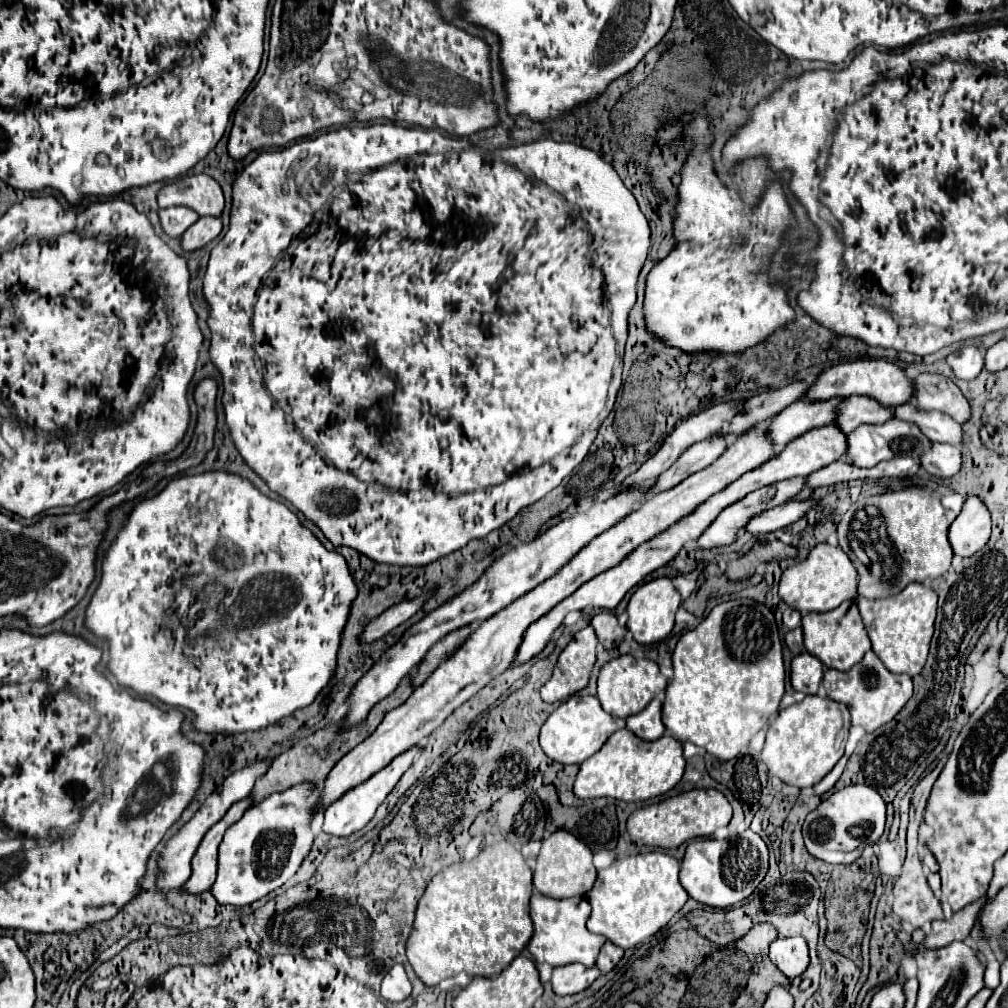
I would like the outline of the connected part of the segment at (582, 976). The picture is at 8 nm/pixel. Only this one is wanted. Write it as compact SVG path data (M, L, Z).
M579 963L555 967L551 975L551 987L557 995L575 995L583 989L587 989L595 979L599 977L599 971L595 967L587 969Z

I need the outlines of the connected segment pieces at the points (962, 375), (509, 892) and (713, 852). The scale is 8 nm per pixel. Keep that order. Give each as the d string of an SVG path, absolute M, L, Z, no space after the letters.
M961 347L947 355L947 363L957 379L971 381L983 369L983 353L977 347Z
M499 841L499 843L495 843L495 845L489 845L489 847L485 847L475 859L455 863L455 865L443 869L441 873L437 873L437 875L429 881L429 885L427 885L423 897L421 897L419 903L417 903L413 929L411 929L411 933L409 933L409 937L407 937L407 943L405 943L405 955L407 955L409 963L411 963L411 967L413 967L415 975L417 975L425 985L429 985L429 987L433 987L433 985L437 985L439 981L443 981L443 979L447 979L447 977L453 977L453 975L457 975L457 973L467 973L469 977L493 977L493 975L499 975L517 955L521 955L521 951L525 949L525 945L529 943L529 939L531 939L531 935L533 935L533 923L531 923L531 917L529 917L529 897L531 897L531 891L533 891L533 881L531 881L531 879L533 879L533 875L531 875L531 869L527 867L523 855L521 855L511 843L507 843L507 841Z
M747 829L735 839L697 839L687 845L681 861L679 881L683 889L699 903L711 907L731 907L749 897L769 869L769 853L763 839Z

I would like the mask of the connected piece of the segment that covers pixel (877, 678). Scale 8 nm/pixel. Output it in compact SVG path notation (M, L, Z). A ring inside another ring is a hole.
M867 651L865 657L859 661L859 665L851 667L845 673L841 673L837 669L827 669L827 673L823 677L823 687L827 689L827 697L831 697L833 701L839 701L839 703L845 703L849 707L851 725L859 725L867 733L889 723L913 695L911 677L895 675L895 673L887 671L885 665L879 661L879 657L873 651Z

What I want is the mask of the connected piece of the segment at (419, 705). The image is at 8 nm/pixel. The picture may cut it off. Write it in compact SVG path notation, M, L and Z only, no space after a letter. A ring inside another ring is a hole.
M757 425L747 435L731 439L725 453L715 463L689 475L685 481L681 481L673 489L657 493L649 497L647 501L643 501L631 515L625 515L625 519L615 523L615 527L609 527L607 531L603 531L603 535L597 535L591 543L587 543L587 547L583 547L583 551L579 551L575 559L563 565L551 579L545 579L545 583L531 589L527 595L523 595L523 599L511 603L511 607L505 607L503 611L499 611L499 615L491 615L491 619L485 619L485 623L481 623L471 633L471 637L461 645L461 649L453 657L449 657L445 663L441 663L433 671L433 675L419 689L415 689L413 695L403 705L389 711L385 719L381 721L381 725L363 743L359 743L353 751L343 755L343 759L339 759L339 763L331 769L331 773L325 779L325 785L319 795L319 803L315 803L315 813L325 811L325 807L329 807L333 801L343 797L349 789L365 783L377 771L387 767L397 755L419 745L459 705L463 705L469 697L473 697L479 689L483 689L493 677L509 669L517 655L517 647L521 643L523 631L541 615L545 615L549 609L553 609L557 603L561 603L565 597L575 593L579 585L587 583L601 571L615 567L635 547L639 547L639 543L645 543L653 539L655 535L663 533L669 525L689 515L699 503L703 503L703 499L715 495L715 491L721 491L729 483L739 479L739 475L755 469L757 465L765 463L771 457L775 457L775 451L769 439L765 437L765 425Z

